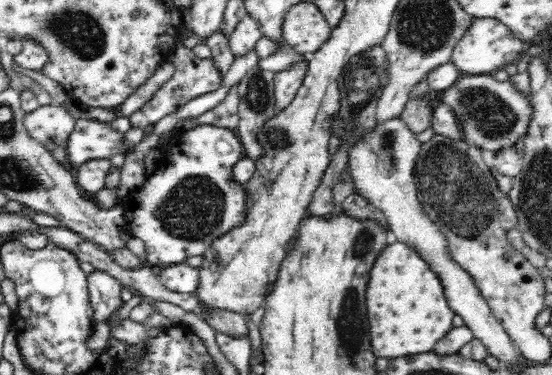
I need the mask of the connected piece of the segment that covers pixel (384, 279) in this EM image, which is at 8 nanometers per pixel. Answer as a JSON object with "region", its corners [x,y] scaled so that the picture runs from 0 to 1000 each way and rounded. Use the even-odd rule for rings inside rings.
{"region":[[[719,640],[699,651],[679,685],[661,779],[674,936],[687,955],[781,939],[788,915],[822,872],[822,827],[810,805],[797,731],[783,717],[781,699],[755,661],[734,645]]]}

